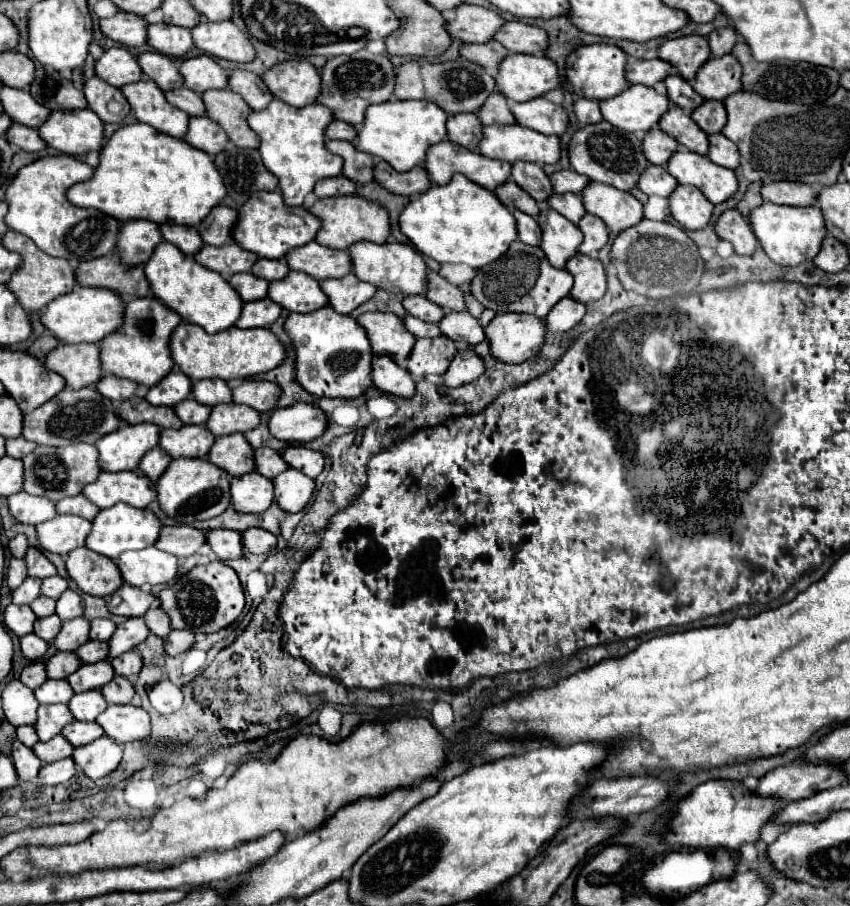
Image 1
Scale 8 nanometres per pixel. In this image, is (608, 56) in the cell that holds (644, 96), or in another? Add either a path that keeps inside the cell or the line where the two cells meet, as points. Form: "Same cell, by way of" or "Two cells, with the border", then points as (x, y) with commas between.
Two cells, with the border (599, 101), (606, 100), (607, 98), (612, 98), (613, 96), (620, 94), (621, 92), (623, 92), (623, 90), (629, 88), (630, 85)

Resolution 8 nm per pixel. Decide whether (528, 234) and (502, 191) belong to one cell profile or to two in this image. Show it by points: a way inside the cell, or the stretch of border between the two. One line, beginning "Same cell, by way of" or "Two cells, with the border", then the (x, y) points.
Two cells, with the border (511, 210), (517, 209), (521, 212), (524, 212), (525, 214), (528, 214), (529, 216), (536, 217)

